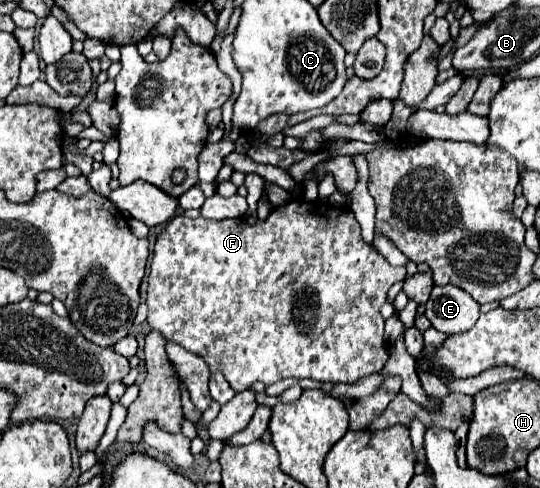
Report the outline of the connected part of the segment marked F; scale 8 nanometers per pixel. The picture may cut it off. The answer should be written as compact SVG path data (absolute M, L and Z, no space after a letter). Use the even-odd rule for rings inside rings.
M293 198L291 202L277 206L271 210L269 218L265 222L257 222L255 226L249 226L245 218L239 220L207 220L207 218L185 218L177 216L173 218L163 232L157 236L153 258L151 258L151 274L149 274L149 288L147 288L147 306L149 306L149 326L157 332L161 332L167 340L183 346L185 350L203 356L203 360L209 364L211 372L221 372L231 388L235 392L249 390L253 382L261 380L263 384L273 384L283 378L311 378L317 382L345 382L355 384L357 380L379 374L389 358L387 342L383 336L385 320L379 314L381 304L387 300L387 290L399 282L405 280L405 268L403 266L391 266L377 250L367 246L361 238L361 228L353 216L353 212L347 206L329 206L325 202L305 202L301 198Z

